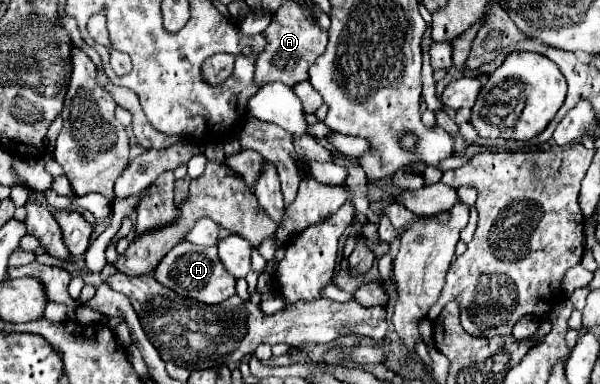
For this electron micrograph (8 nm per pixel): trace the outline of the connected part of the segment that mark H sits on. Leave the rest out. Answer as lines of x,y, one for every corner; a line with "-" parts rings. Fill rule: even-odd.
182,241
178,247
174,247
156,267
154,277
168,289
176,291
182,297
190,297
194,301
202,301
208,305
216,305
222,303
226,299
230,299
236,291
236,279
232,275
228,275
228,271
222,267
220,259
218,259
218,249
216,247
198,247
192,245
188,241

